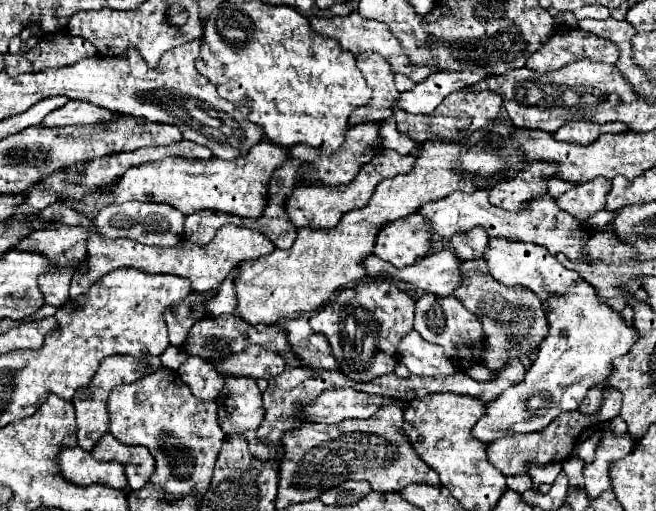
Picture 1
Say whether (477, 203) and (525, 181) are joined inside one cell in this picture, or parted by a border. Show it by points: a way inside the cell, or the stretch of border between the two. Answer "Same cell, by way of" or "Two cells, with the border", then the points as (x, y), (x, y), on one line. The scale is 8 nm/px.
Two cells, with the border (489, 189), (491, 205), (512, 212), (525, 210), (531, 201), (546, 195), (548, 192)

